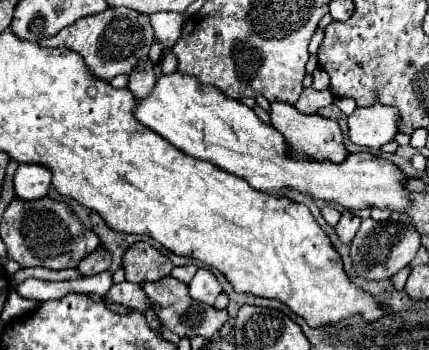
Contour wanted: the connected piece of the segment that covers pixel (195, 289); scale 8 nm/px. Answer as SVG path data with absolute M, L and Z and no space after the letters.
M205 268L197 270L197 274L189 282L189 296L193 300L197 300L197 302L213 304L219 294L221 294L221 286L219 286L217 278L209 270L205 270Z

